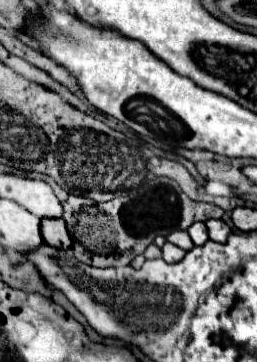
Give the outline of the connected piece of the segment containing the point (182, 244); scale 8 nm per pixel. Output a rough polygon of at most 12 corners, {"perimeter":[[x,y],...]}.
{"perimeter":[[175,230],[167,236],[169,242],[183,250],[191,250],[191,242],[185,230]]}

